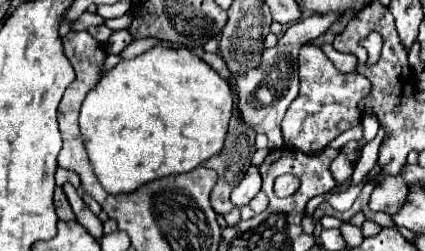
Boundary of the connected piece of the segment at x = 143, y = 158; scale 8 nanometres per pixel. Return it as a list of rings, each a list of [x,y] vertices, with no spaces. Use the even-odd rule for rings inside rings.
[[[153,47],[131,61],[121,61],[101,77],[83,101],[79,127],[103,189],[107,193],[127,193],[147,181],[187,173],[213,157],[223,147],[231,111],[231,89],[211,65],[187,49]]]

